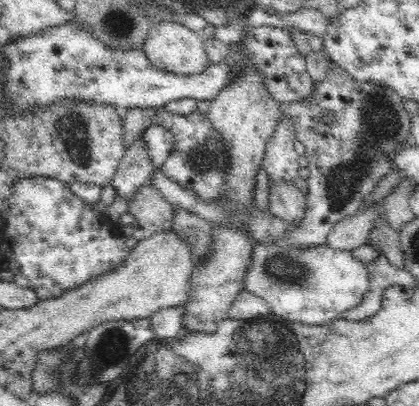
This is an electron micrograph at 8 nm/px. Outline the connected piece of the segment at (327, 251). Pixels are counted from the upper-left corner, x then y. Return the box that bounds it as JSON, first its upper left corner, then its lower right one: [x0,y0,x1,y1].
[242,241,371,326]

